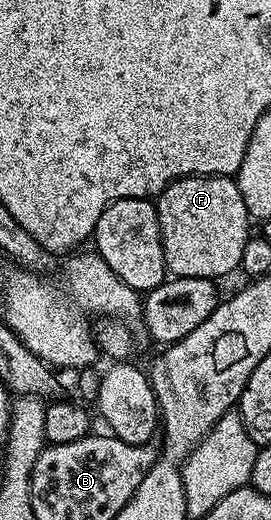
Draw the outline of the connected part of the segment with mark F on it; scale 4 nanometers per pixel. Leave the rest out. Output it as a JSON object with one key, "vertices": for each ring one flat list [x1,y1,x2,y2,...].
{"vertices":[[188,175,185,179,175,179,165,191,160,192,155,204,162,233,162,249,173,276,216,281,219,275,228,275,240,267,242,249,246,249,246,241,250,237,250,216,235,178,227,175]]}

